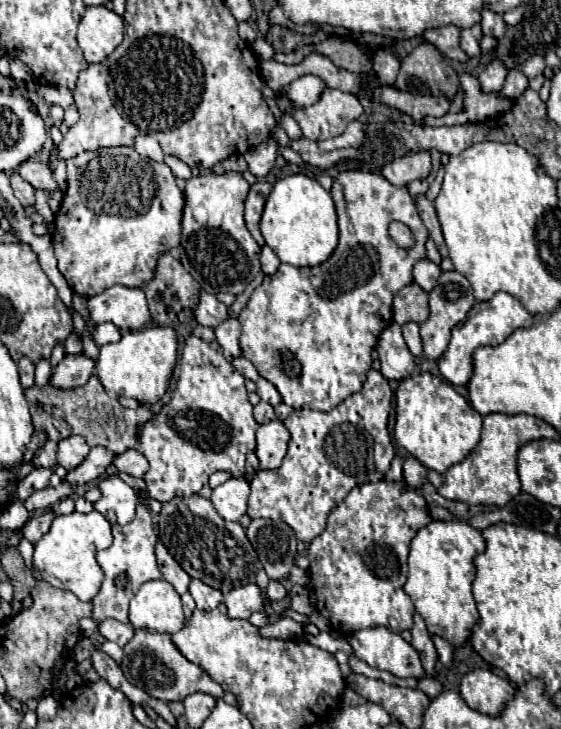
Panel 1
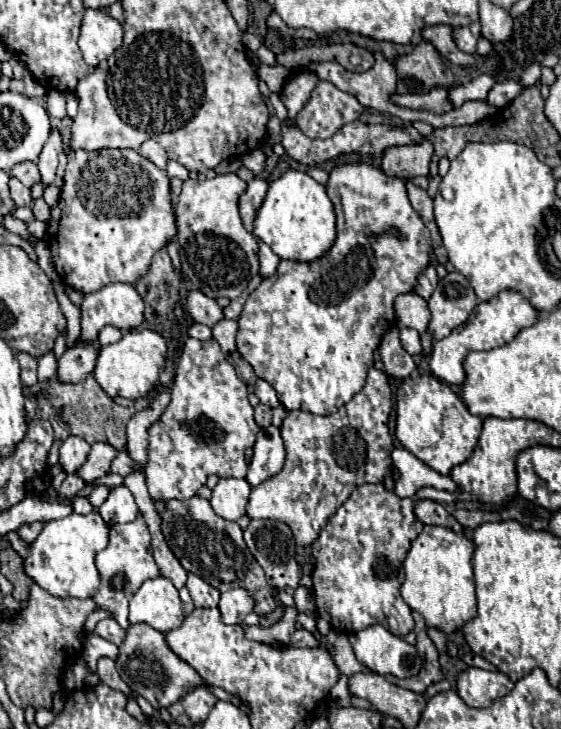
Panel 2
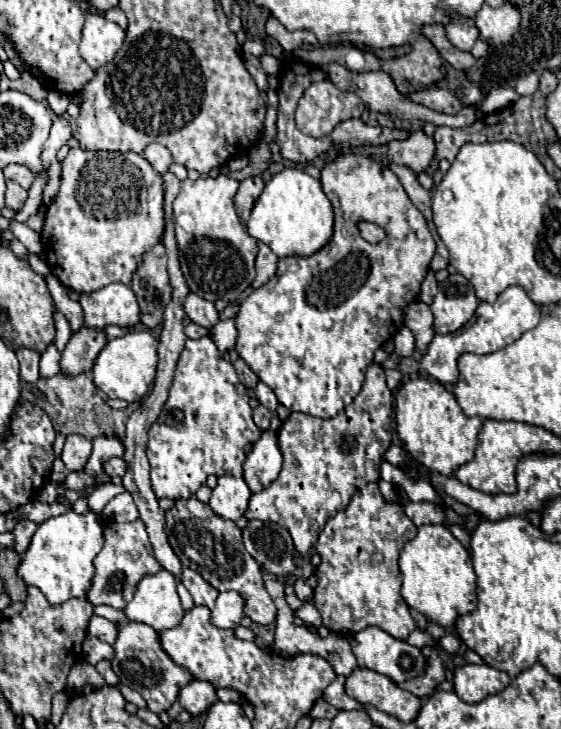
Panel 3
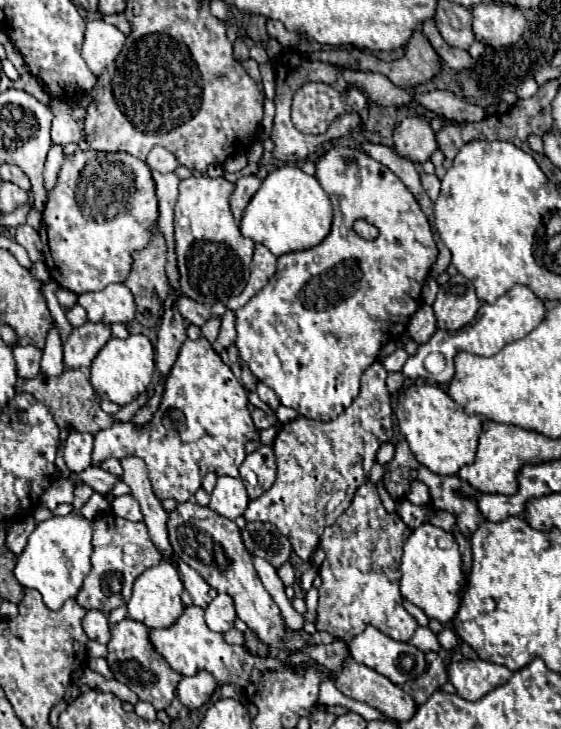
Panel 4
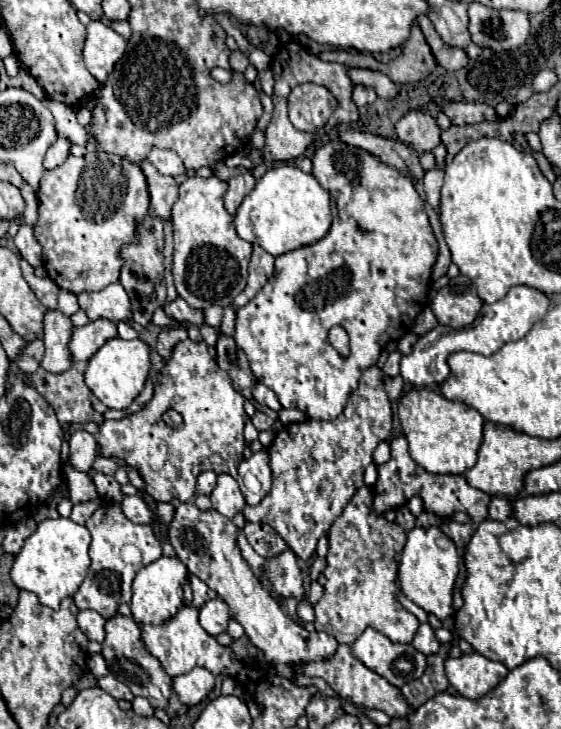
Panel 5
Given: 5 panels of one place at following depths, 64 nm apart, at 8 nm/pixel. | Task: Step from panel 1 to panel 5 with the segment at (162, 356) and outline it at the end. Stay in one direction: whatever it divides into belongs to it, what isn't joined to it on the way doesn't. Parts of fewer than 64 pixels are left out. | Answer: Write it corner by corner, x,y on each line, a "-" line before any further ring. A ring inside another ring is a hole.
112,338
88,360
88,370
84,376
88,388
100,402
104,402
108,408
126,410
132,404
132,400
142,392
150,374
150,366
150,346
144,340

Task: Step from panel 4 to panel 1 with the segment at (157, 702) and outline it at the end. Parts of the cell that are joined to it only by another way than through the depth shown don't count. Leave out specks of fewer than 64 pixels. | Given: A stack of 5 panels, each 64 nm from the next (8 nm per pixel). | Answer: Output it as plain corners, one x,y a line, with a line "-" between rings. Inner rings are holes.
136,630
134,638
124,646
124,660
120,668
130,684
146,690
150,696
160,698
164,702
184,700
192,692
204,692
214,698
224,696
224,690
220,684
216,684
200,666
192,664
188,658
182,656
176,644
172,644
170,634
154,634
148,630

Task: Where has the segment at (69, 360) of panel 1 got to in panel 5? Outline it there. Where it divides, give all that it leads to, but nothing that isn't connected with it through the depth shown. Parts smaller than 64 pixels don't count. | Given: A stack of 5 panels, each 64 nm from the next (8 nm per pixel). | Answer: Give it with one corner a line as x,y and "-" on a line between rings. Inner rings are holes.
110,320
88,322
86,326
72,330
72,340
68,342
72,362
88,362
98,352
98,348
116,334
116,324

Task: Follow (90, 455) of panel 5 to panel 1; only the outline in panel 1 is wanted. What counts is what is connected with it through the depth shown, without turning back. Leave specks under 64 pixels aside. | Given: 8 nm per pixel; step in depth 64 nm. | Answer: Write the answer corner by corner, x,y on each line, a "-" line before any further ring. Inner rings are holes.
68,436
58,442
56,460
66,470
72,470
88,456
88,452
90,452
90,448
82,436

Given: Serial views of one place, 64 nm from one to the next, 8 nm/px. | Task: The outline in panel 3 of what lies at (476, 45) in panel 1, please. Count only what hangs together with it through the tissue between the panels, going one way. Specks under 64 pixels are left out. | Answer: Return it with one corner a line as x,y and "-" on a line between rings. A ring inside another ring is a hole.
454,18
452,24
446,24
446,34
448,34
448,40
460,48
460,50
472,50
474,42
478,40
478,30
474,26
474,20
468,20
466,18

